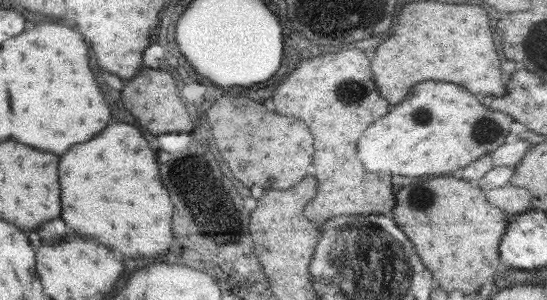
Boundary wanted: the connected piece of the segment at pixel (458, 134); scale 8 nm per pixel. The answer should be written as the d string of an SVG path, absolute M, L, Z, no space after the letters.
M416 83L402 103L374 121L374 125L358 137L360 163L372 173L388 171L390 175L402 177L438 177L493 152L505 142L513 120L508 114L482 107L474 97L478 95L452 83Z

